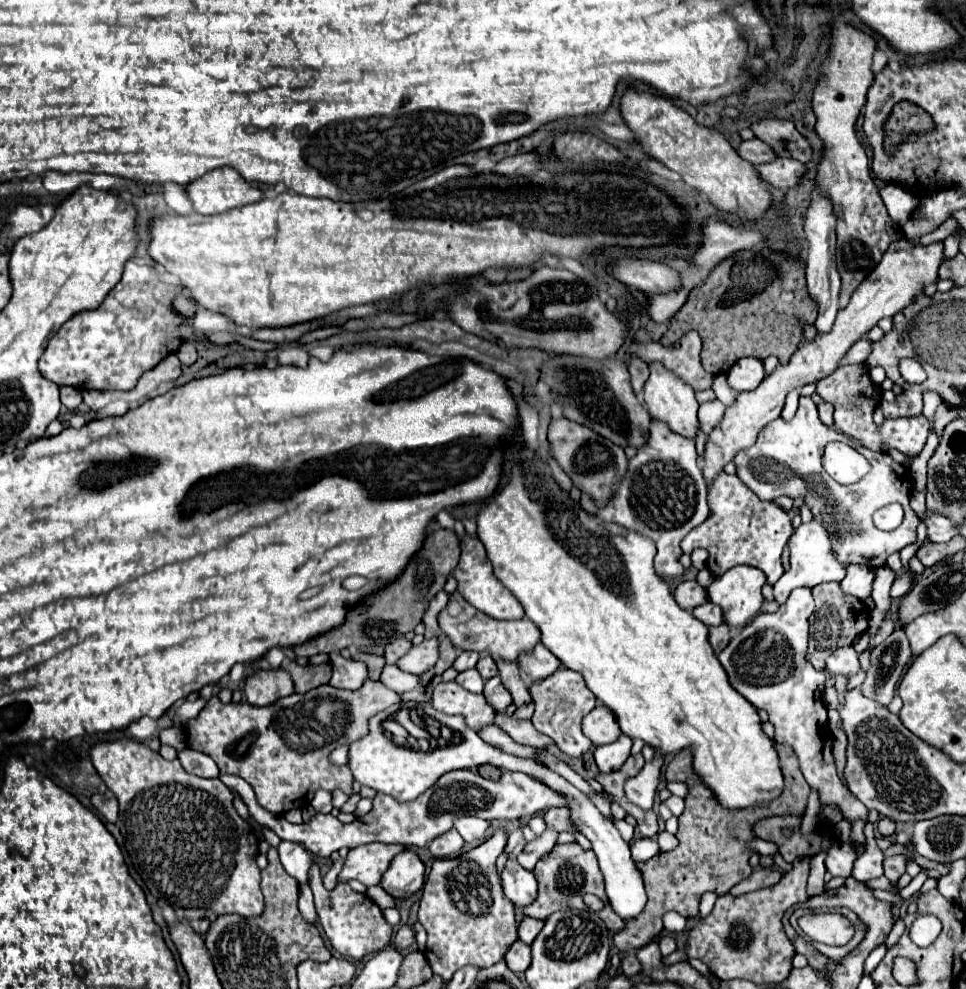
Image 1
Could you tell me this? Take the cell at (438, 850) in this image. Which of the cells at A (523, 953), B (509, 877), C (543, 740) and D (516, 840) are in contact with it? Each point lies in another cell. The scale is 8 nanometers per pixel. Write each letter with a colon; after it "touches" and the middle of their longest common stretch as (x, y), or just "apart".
A: apart
B: apart
C: apart
D: apart

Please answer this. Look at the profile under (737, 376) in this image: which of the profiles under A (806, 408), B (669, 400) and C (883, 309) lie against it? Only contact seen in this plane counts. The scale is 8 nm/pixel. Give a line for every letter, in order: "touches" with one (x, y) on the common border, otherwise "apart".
A: apart
B: apart
C: touches (753, 388)

